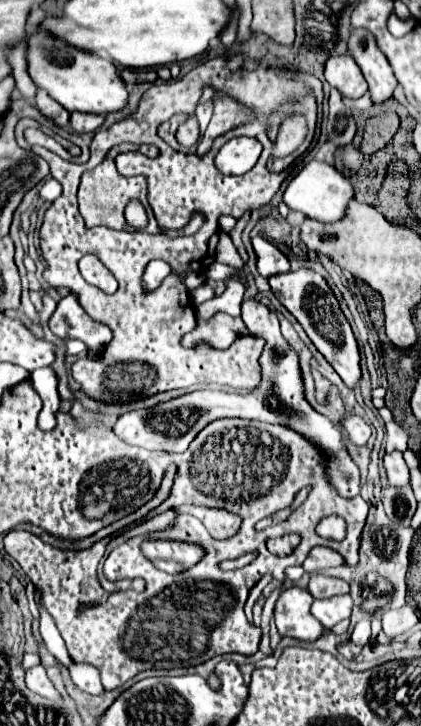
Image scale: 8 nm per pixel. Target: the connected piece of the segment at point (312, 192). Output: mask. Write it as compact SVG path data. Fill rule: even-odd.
M317 160L305 164L303 170L289 182L289 186L283 192L283 202L291 210L303 212L305 216L319 222L337 222L343 216L351 198L353 198L353 186L349 178L345 178L341 172L337 172L337 168L329 166L327 162Z

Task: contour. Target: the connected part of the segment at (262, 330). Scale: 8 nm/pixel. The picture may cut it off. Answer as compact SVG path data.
M249 300L243 304L243 322L251 336L265 338L265 350L261 354L261 368L263 368L263 380L261 384L241 396L241 394L229 394L229 392L211 392L211 390L199 390L191 392L179 398L173 398L169 402L161 402L153 408L139 408L129 410L127 414L119 416L117 424L113 426L113 432L131 446L141 446L147 450L165 450L165 452L185 452L187 446L193 442L199 430L203 430L209 422L215 418L251 418L251 420L263 420L271 424L283 424L287 428L293 428L295 432L301 432L309 440L317 442L317 446L327 454L329 458L329 478L333 488L345 498L353 498L359 494L359 468L347 454L347 448L341 440L341 430L315 412L309 402L303 396L303 380L299 370L299 356L295 350L287 344L287 340L279 332L279 320L277 314L267 306L259 304L256 300Z

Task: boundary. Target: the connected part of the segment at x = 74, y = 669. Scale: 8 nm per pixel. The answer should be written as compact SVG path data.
M71 664L69 674L73 682L87 694L103 694L103 684L99 678L99 670L91 664Z

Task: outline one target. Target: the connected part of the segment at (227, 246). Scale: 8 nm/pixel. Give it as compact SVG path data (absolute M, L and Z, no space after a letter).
M221 232L219 234L219 244L217 244L217 256L215 256L217 262L223 262L223 264L229 264L229 266L235 266L235 268L243 268L243 260L237 252L237 248L233 246L229 234Z

